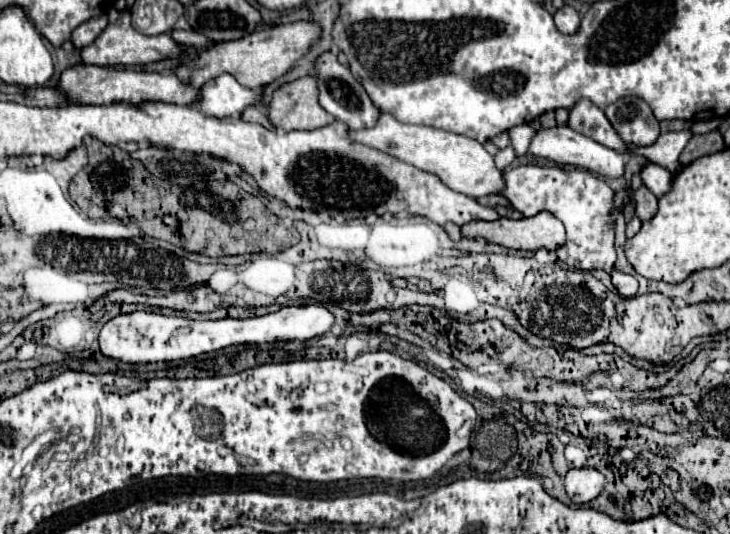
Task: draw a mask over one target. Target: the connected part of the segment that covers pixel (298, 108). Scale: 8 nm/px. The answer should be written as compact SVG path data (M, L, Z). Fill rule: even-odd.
M304 76L274 92L270 104L270 122L282 130L316 130L332 124L336 118L318 104L316 76Z

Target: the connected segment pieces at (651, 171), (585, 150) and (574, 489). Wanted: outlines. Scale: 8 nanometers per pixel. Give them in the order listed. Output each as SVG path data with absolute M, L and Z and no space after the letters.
M648 164L642 170L642 180L644 180L644 186L648 186L654 192L656 198L662 198L670 192L672 172L668 172L666 168L662 168L658 164Z
M556 126L556 128L548 128L548 130L542 128L534 136L528 152L532 152L534 156L540 156L540 158L554 160L558 164L572 164L572 166L586 168L604 178L620 178L624 174L624 156L620 156L620 152L612 152L612 148L606 148L606 146L594 142L592 138L586 138L578 132L574 132L570 126Z
M572 468L566 474L566 494L574 504L588 504L604 488L604 476L594 468Z

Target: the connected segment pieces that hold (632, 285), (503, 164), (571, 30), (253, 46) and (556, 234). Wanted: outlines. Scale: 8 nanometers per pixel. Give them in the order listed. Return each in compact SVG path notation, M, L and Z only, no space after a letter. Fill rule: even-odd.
M614 270L612 284L616 286L616 290L618 290L622 296L636 296L636 290L638 290L638 282L636 282L636 278L626 276L626 274Z
M506 146L504 150L498 150L498 154L494 156L494 160L496 160L496 166L500 168L500 170L504 170L504 168L508 168L514 160L516 160L518 156L516 156L516 150L512 148L512 146Z
M572 6L560 8L560 10L554 14L554 22L556 22L556 28L558 28L562 34L576 34L578 28L580 28L580 16L578 16L578 12L576 12Z
M292 22L292 24L282 24L282 26L264 26L258 32L248 34L244 40L234 40L234 42L224 42L216 44L214 48L208 48L200 52L196 58L180 64L178 76L180 80L188 80L188 84L196 84L200 88L208 80L218 78L222 72L230 72L240 80L240 84L248 88L256 86L266 86L274 82L276 78L284 76L290 72L296 62L310 52L310 48L322 38L322 26L316 22Z
M540 212L540 216L532 216L532 218L522 218L522 220L510 220L510 218L502 218L496 222L484 222L478 220L476 224L464 224L462 228L462 236L464 238L484 238L486 242L494 242L500 244L504 248L514 248L514 250L526 250L526 252L536 252L540 248L554 252L556 248L560 248L566 242L564 236L564 226L560 224L560 220L556 220L550 212Z

